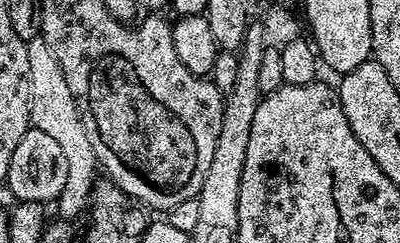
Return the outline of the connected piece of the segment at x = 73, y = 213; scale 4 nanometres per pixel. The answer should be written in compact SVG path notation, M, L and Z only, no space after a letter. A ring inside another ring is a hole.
M42 37L28 42L27 64L31 66L29 120L32 128L51 135L67 158L67 183L63 183L63 191L57 196L55 208L61 212L58 214L62 218L74 219L81 212L82 216L90 204L93 183L99 173L97 156L91 147L91 139L87 139L87 127L83 127L81 112L71 95L71 87L67 87L67 79L63 79L63 67L59 67L59 59L55 59L51 47L47 47Z

